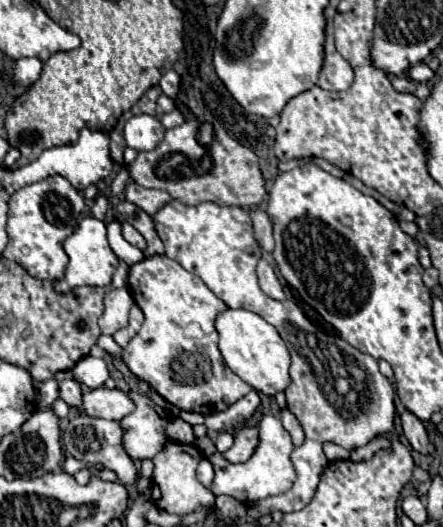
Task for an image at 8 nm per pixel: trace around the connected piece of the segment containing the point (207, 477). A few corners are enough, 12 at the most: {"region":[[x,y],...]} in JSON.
{"region":[[206,458],[200,460],[196,476],[206,488],[214,478],[214,468]]}

